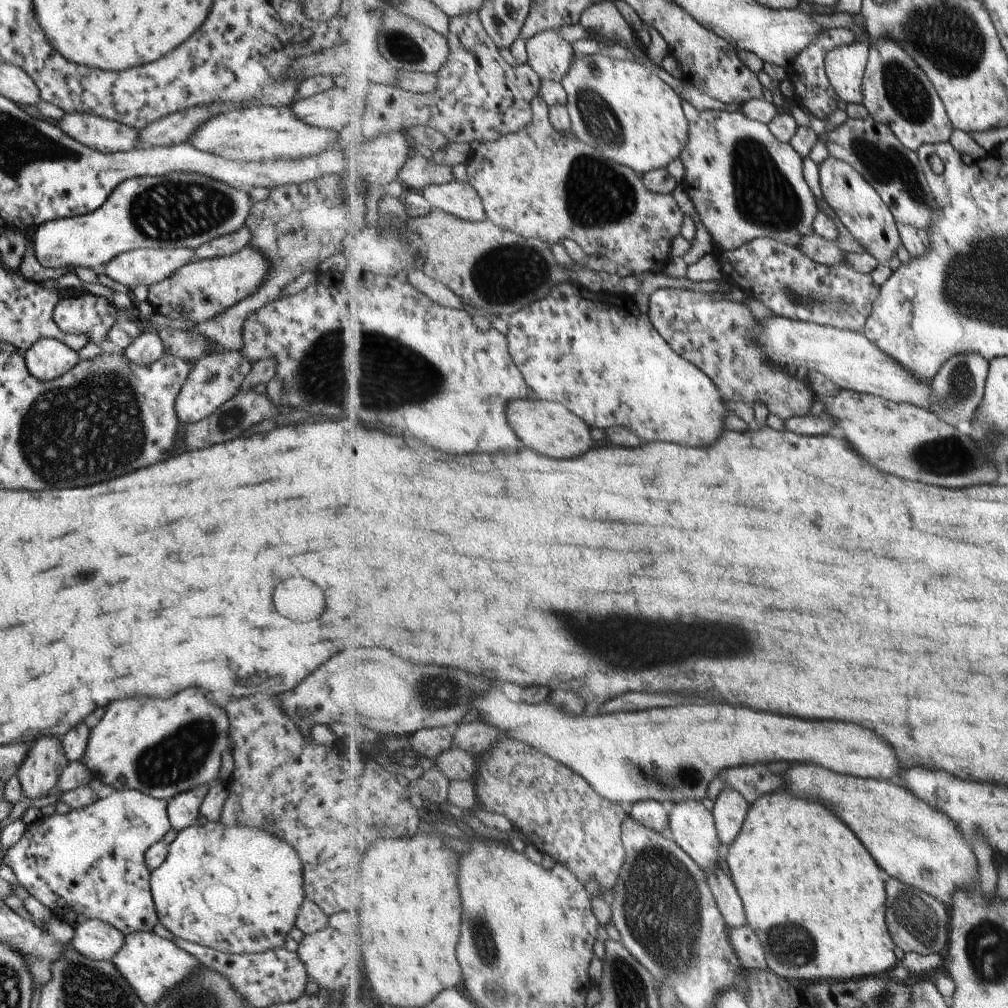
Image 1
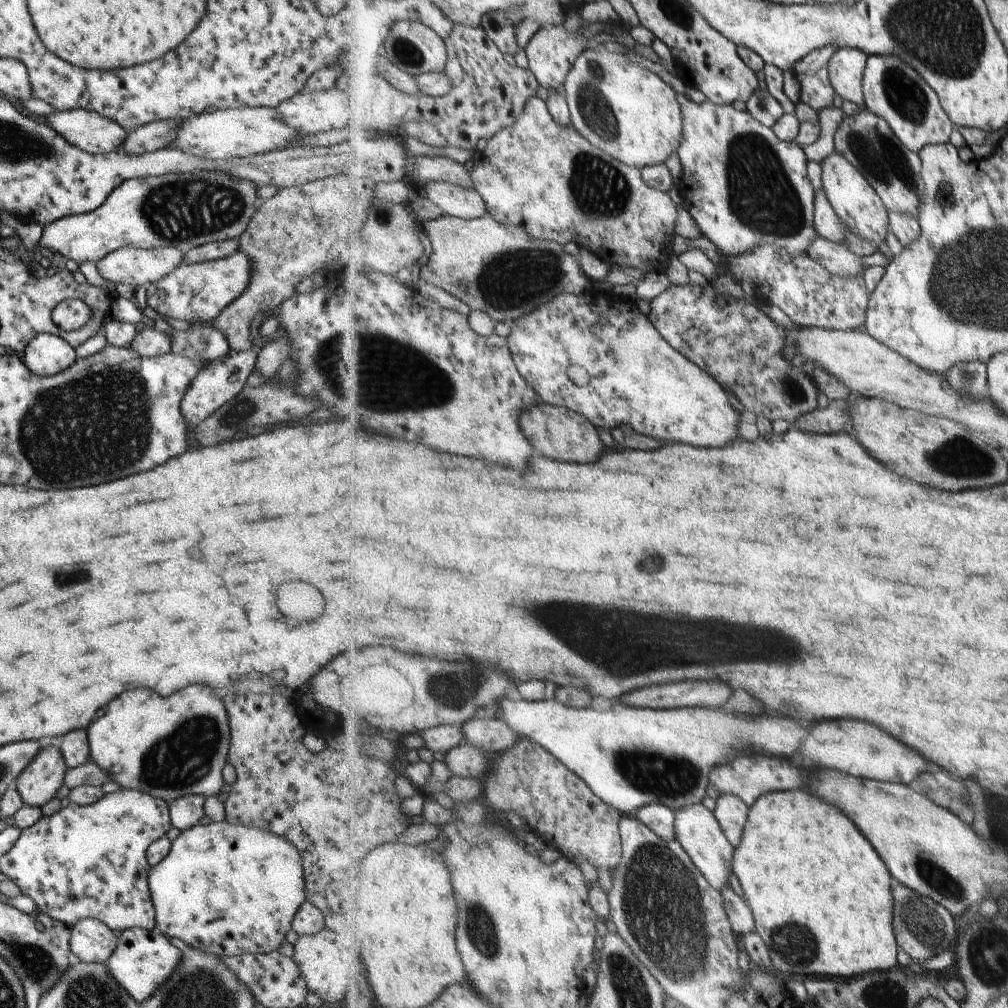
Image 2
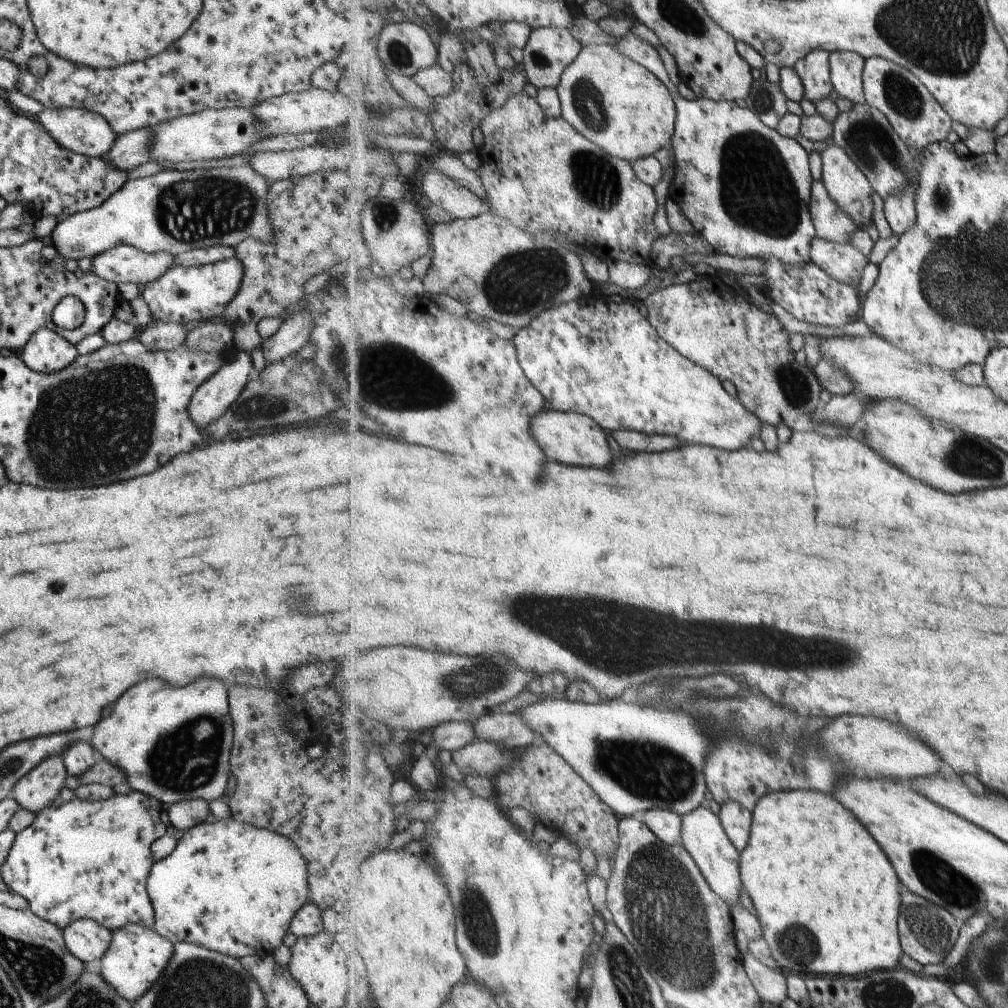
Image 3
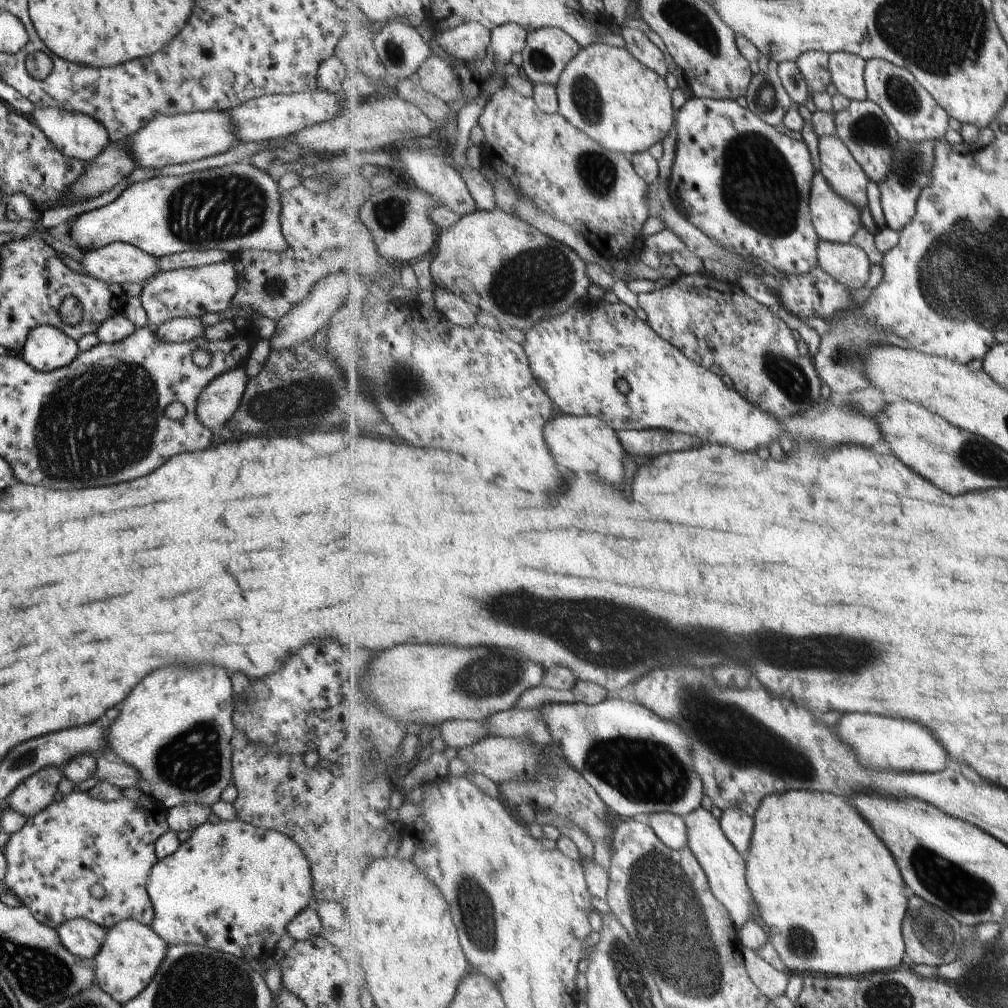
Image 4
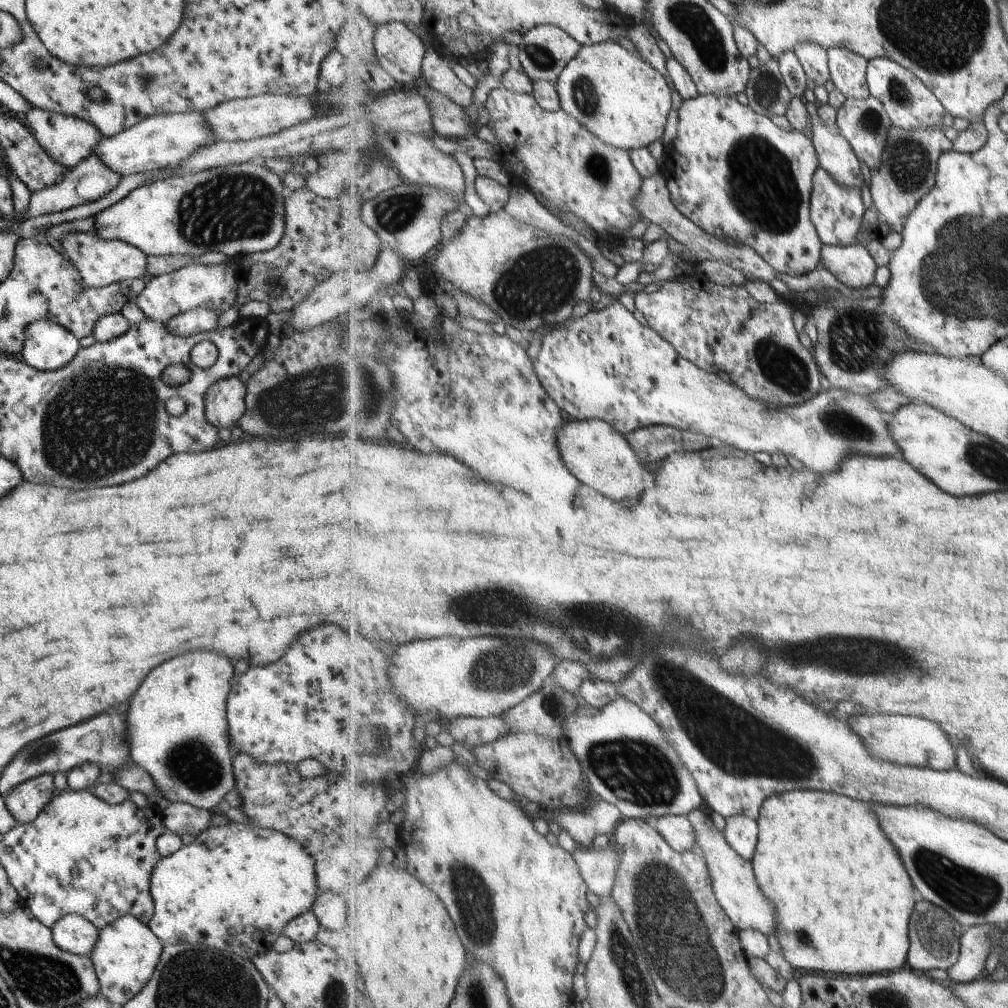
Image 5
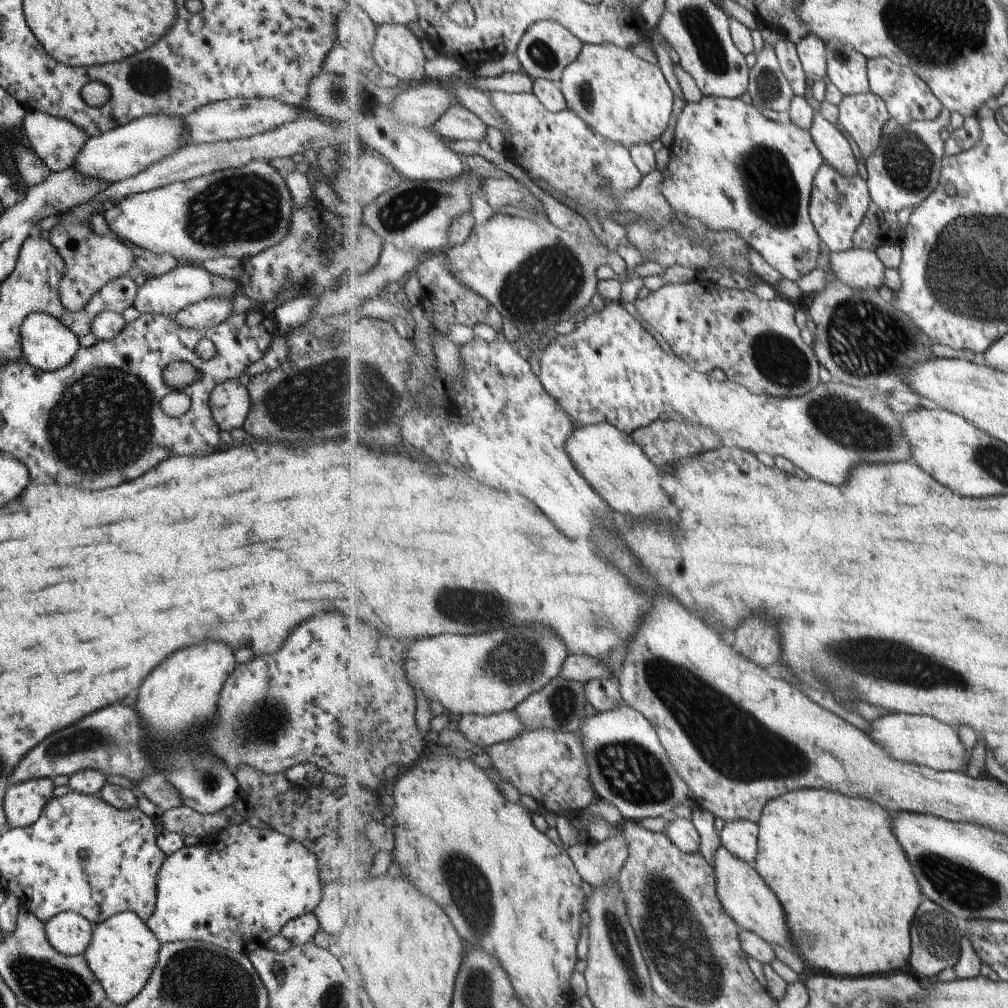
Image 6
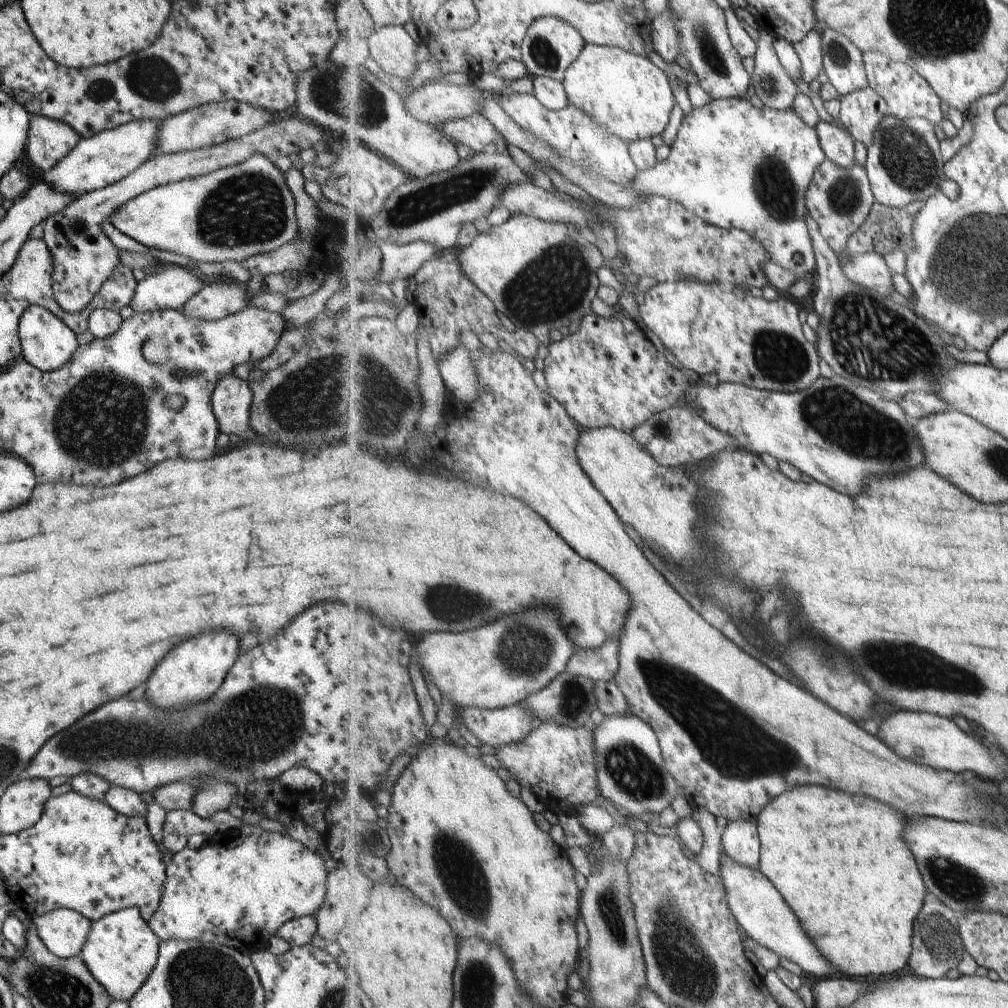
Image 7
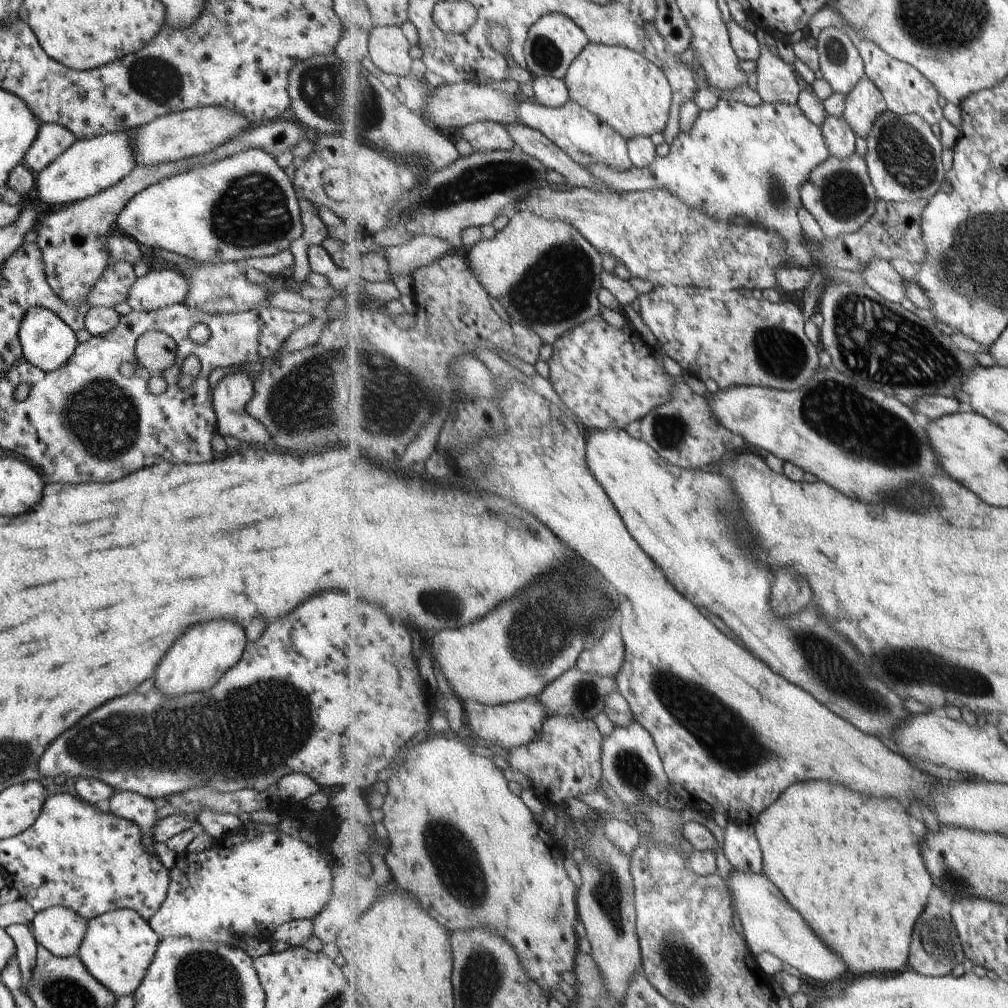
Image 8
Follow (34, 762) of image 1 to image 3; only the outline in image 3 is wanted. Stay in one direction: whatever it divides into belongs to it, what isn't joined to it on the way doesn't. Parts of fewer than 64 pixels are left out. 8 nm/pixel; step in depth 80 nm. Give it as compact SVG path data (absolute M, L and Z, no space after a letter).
M49 755L19 778L9 796L17 802L19 809L36 814L55 800L64 787L66 776L60 755Z

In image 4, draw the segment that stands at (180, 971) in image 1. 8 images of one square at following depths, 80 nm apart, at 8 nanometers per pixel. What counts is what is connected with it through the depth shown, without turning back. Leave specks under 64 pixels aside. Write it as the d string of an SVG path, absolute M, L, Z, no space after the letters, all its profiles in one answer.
M131 919L118 922L106 931L102 945L94 956L95 982L115 1002L124 1005L149 984L168 948L168 944L150 926Z

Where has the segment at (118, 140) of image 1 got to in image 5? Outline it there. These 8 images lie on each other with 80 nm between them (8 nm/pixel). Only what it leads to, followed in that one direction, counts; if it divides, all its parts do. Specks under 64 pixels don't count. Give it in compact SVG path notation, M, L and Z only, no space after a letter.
M31 107L21 120L33 133L38 145L48 154L48 157L56 160L60 165L65 165L68 169L91 155L103 138L102 134L86 120L35 107Z

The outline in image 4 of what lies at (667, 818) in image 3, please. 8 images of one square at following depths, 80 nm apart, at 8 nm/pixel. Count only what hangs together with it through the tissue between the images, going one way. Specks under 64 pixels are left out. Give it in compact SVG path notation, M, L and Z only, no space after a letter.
M664 812L651 813L646 818L651 828L668 847L679 850L688 846L688 826L682 816Z

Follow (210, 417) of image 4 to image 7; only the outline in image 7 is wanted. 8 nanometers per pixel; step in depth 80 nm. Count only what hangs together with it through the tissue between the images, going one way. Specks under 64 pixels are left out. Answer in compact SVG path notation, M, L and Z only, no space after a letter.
M233 374L220 378L210 394L210 405L218 432L235 436L253 436L248 423L252 399L249 383Z

